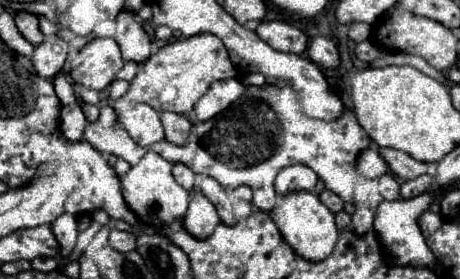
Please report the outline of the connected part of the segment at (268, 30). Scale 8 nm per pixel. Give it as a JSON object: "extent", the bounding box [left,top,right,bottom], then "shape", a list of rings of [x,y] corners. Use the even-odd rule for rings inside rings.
{"extent":[257,21,307,53],"shape":[[[263,21],[257,27],[257,35],[277,51],[303,53],[307,37],[285,21]]]}

